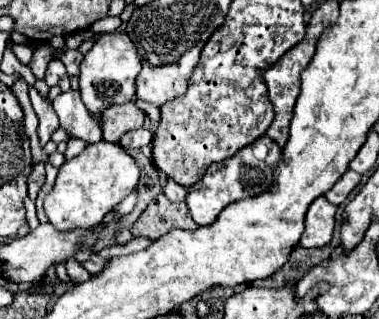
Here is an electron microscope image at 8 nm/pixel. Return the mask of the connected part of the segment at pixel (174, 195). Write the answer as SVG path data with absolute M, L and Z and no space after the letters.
M167 181L165 183L165 189L163 189L163 193L165 193L165 197L169 199L169 201L185 201L185 195L187 195L187 189L183 187L183 185L177 185L175 181Z

